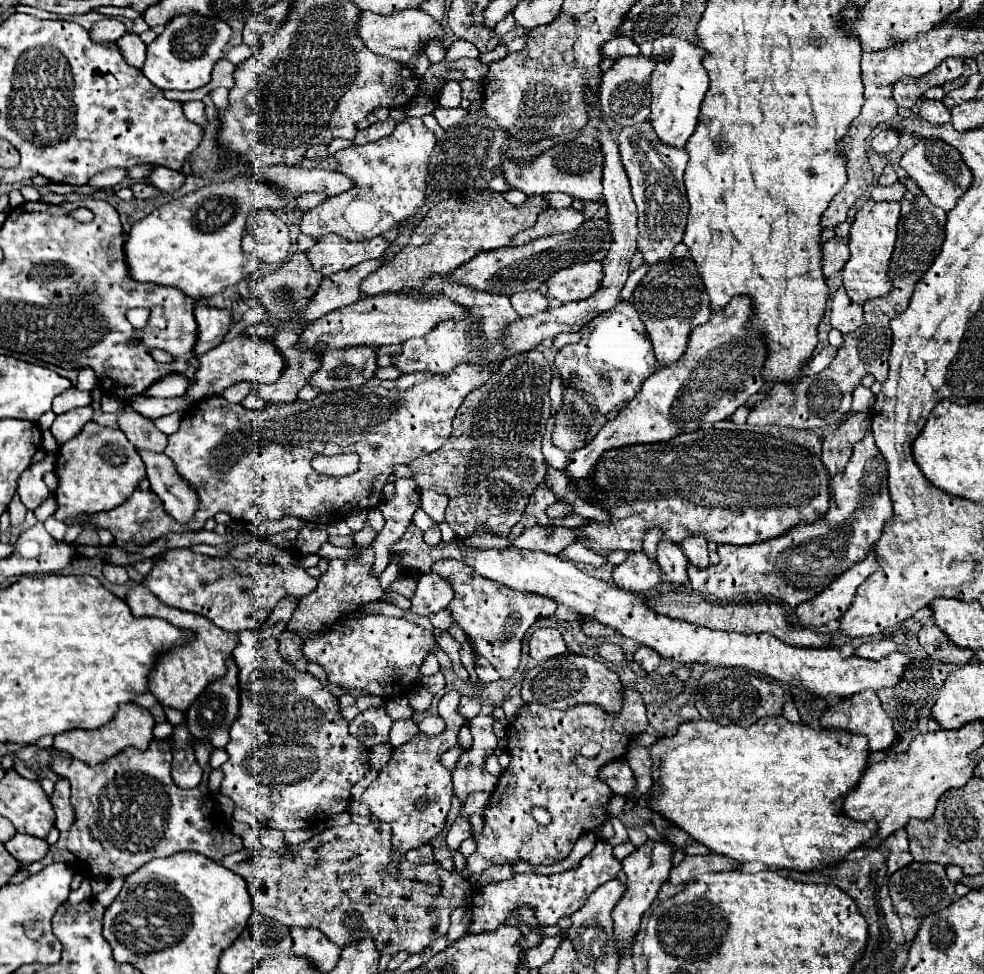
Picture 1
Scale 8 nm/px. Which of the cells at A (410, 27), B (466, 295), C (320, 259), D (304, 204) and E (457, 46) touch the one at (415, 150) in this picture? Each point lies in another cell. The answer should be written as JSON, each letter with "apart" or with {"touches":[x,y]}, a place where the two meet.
{"A":"apart","B":"apart","C":{"touches":[348,239]},"D":{"touches":[317,205]},"E":"apart"}

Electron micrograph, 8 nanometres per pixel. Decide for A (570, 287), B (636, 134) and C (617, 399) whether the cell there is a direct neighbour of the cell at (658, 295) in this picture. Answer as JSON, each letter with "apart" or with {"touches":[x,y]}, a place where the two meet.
{"A":"apart","B":{"touches":[661,261]},"C":{"touches":[646,332]}}

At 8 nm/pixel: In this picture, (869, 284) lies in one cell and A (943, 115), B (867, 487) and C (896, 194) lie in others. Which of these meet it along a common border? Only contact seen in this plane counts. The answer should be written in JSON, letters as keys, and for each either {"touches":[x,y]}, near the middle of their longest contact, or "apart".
{"A":"apart","B":"apart","C":{"touches":[883,201]}}

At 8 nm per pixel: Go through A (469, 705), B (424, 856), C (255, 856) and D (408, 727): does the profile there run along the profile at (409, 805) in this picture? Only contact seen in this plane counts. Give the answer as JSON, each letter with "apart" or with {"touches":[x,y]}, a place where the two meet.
{"A":{"touches":[459,709]},"B":{"touches":[415,847]},"C":{"touches":[392,845]},"D":{"touches":[408,740]}}

